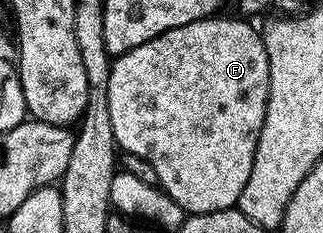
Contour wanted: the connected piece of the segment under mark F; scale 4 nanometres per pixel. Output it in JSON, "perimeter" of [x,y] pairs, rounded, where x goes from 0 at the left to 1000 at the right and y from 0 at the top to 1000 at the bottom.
{"perimeter":[[[656,69],[628,77],[616,94],[588,94],[560,120],[536,120],[399,223],[365,236],[347,262],[337,309],[337,361],[331,365],[337,519],[350,528],[359,631],[412,670],[437,670],[437,687],[461,687],[461,704],[474,704],[489,803],[542,858],[582,923],[709,901],[737,871],[759,790],[771,790],[771,738],[783,738],[796,601],[808,584],[808,549],[833,429],[833,240],[820,223],[811,142],[799,124],[786,129],[765,99],[774,90],[755,86],[749,73],[690,73]]]}

